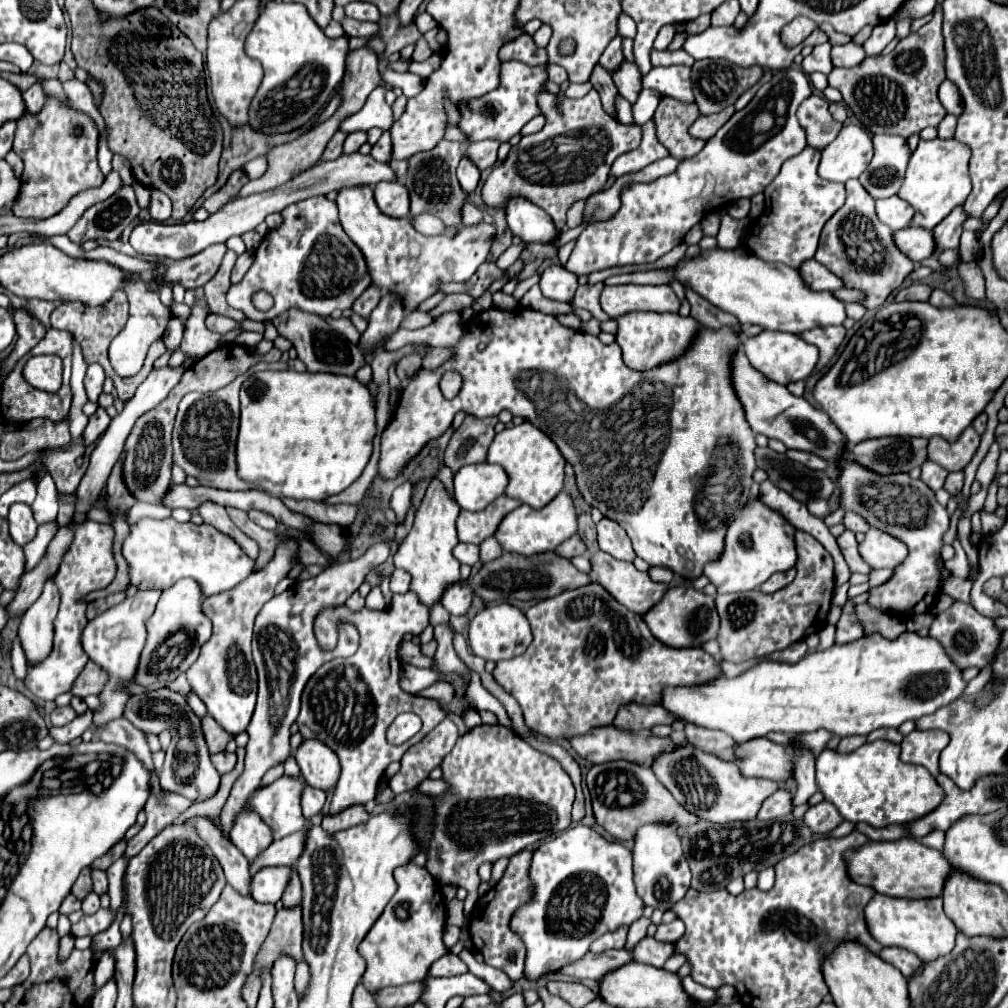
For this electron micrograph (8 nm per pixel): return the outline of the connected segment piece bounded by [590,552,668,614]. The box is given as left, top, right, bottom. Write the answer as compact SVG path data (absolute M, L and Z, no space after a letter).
M606 552L590 556L590 578L600 582L622 606L636 614L648 612L668 590L666 584L656 584L646 572L640 572L630 562L620 562Z

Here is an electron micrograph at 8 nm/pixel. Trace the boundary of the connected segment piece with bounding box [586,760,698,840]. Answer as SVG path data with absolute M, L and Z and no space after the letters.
M624 760L594 764L586 774L586 786L592 796L596 824L600 824L616 840L632 840L636 830L648 822L674 822L680 828L690 826L698 820L672 798L672 794L658 782L658 778L648 766Z

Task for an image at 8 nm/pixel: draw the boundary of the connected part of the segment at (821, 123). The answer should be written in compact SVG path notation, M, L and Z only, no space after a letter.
M812 94L808 100L800 104L798 120L800 126L806 130L808 146L816 150L824 150L824 146L828 146L842 128L842 124L830 116L826 98L818 94Z

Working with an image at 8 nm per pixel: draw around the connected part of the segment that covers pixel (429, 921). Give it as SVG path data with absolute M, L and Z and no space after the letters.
M416 864L398 866L394 870L398 890L376 920L372 930L360 942L360 954L366 960L366 972L362 976L364 988L374 994L388 986L402 986L418 982L428 976L428 968L448 950L443 942L446 927L446 908L442 904L442 892L438 882L426 868Z

